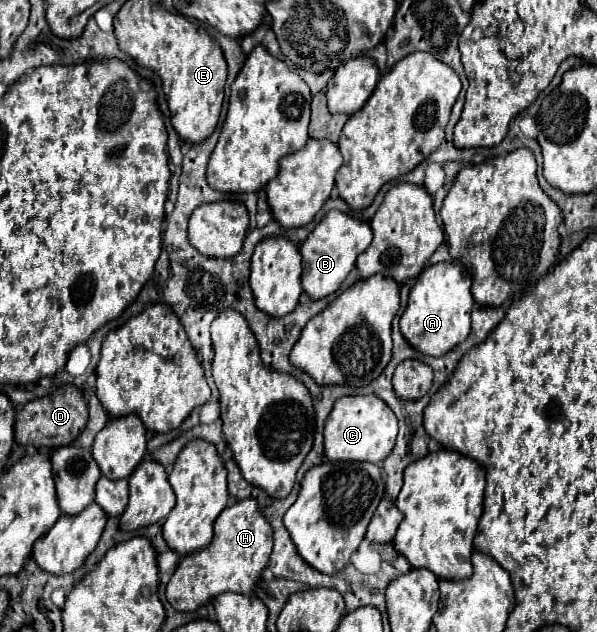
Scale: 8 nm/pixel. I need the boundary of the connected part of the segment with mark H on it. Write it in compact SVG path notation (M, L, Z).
M252 498L238 500L234 506L224 508L214 524L212 542L198 552L184 556L166 586L166 598L178 612L194 612L198 606L208 604L222 592L238 592L250 596L254 584L260 580L262 570L268 566L272 554L272 526L258 510Z

